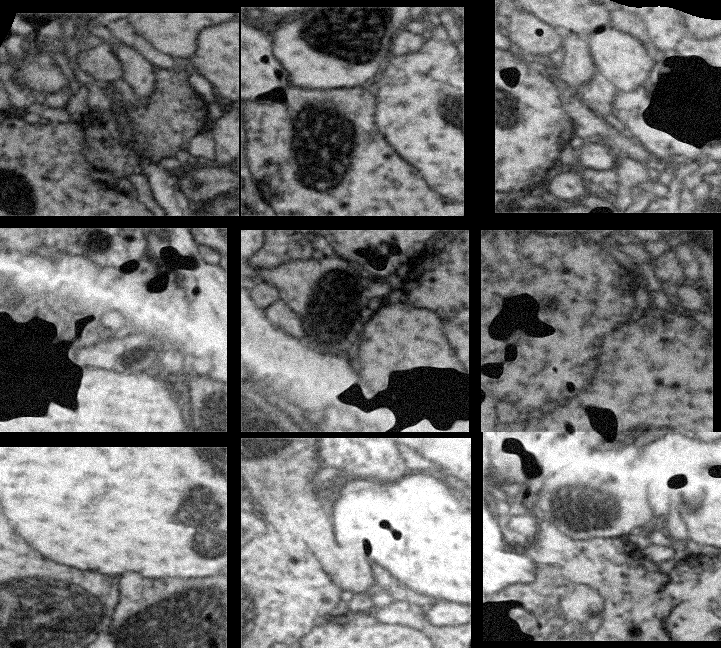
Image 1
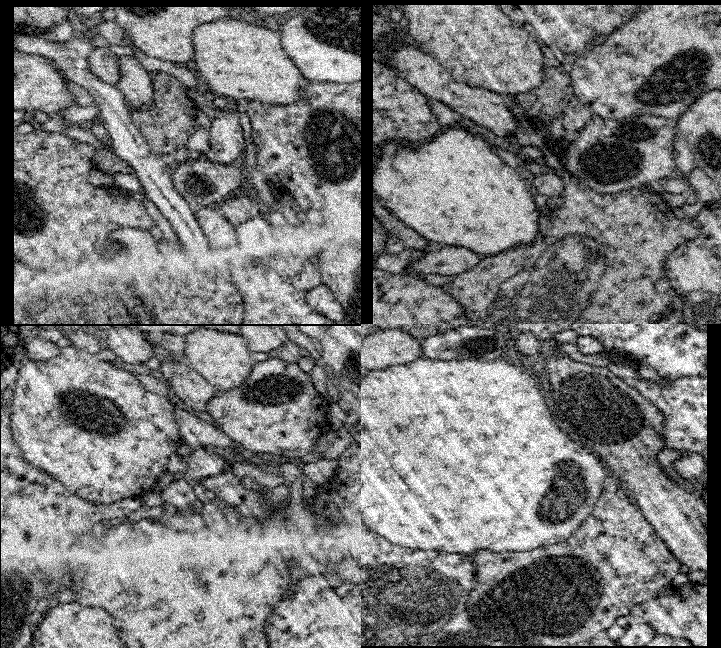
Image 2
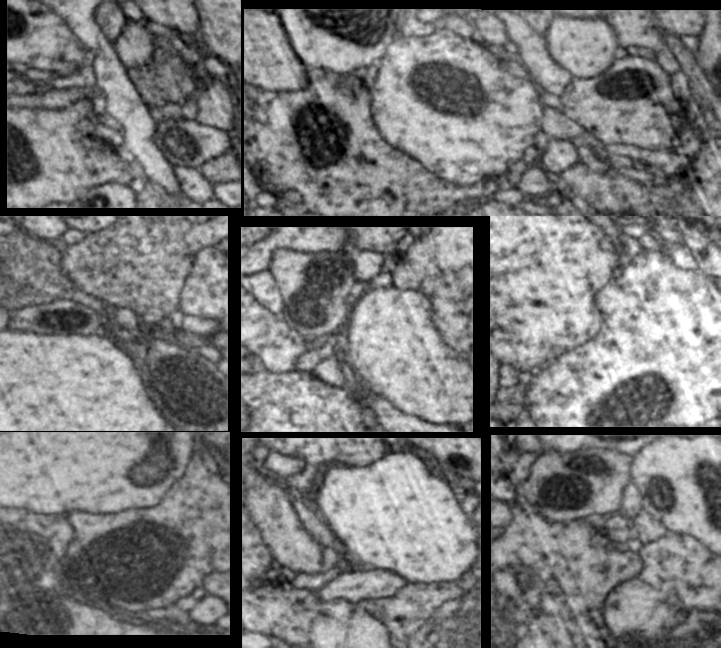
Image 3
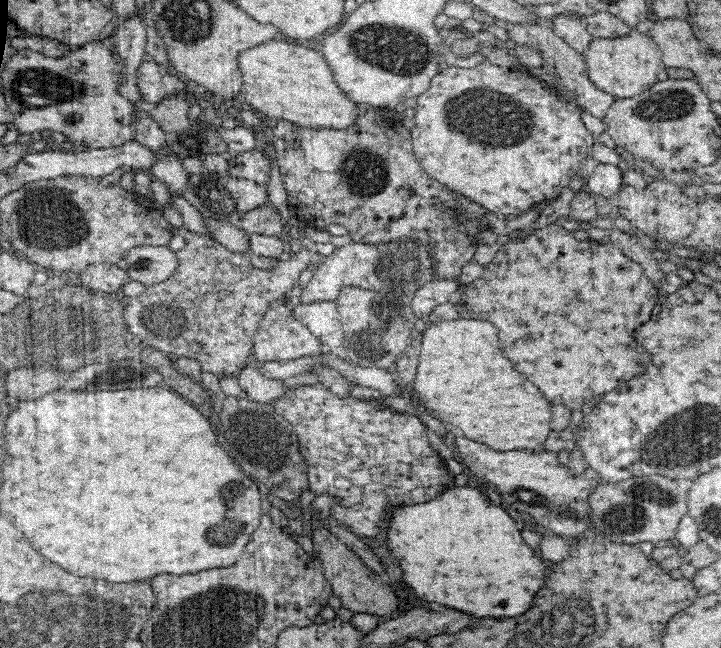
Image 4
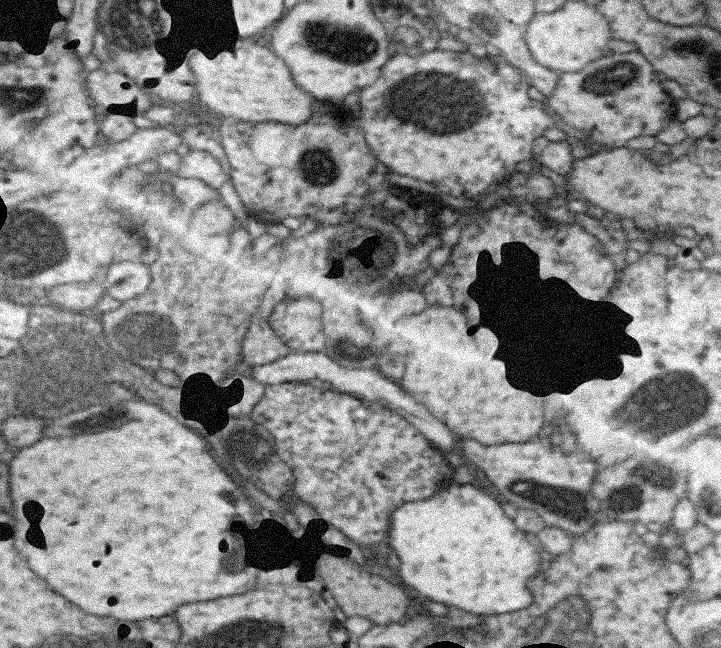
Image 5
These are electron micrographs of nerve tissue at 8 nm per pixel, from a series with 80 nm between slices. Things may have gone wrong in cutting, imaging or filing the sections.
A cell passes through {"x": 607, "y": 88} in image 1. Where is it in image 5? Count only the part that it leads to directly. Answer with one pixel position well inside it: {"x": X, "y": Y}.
{"x": 469, "y": 11}

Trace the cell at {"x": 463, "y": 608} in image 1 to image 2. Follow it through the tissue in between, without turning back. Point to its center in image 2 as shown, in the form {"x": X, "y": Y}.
{"x": 449, "y": 261}

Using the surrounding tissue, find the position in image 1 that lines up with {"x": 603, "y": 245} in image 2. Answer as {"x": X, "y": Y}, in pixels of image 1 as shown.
{"x": 604, "y": 599}

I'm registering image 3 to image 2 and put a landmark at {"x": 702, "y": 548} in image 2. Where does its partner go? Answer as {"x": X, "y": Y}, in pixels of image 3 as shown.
{"x": 301, "y": 544}

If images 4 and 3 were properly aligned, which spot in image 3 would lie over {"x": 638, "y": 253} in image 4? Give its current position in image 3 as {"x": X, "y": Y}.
{"x": 596, "y": 217}

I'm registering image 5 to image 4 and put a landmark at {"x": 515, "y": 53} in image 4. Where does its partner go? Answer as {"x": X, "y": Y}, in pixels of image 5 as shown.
{"x": 460, "y": 34}

